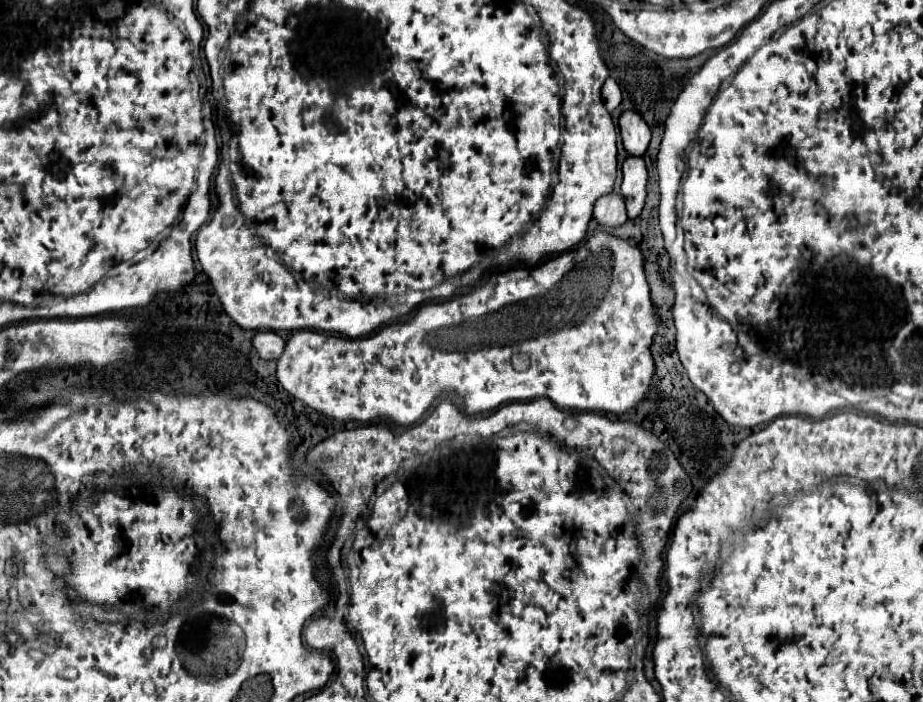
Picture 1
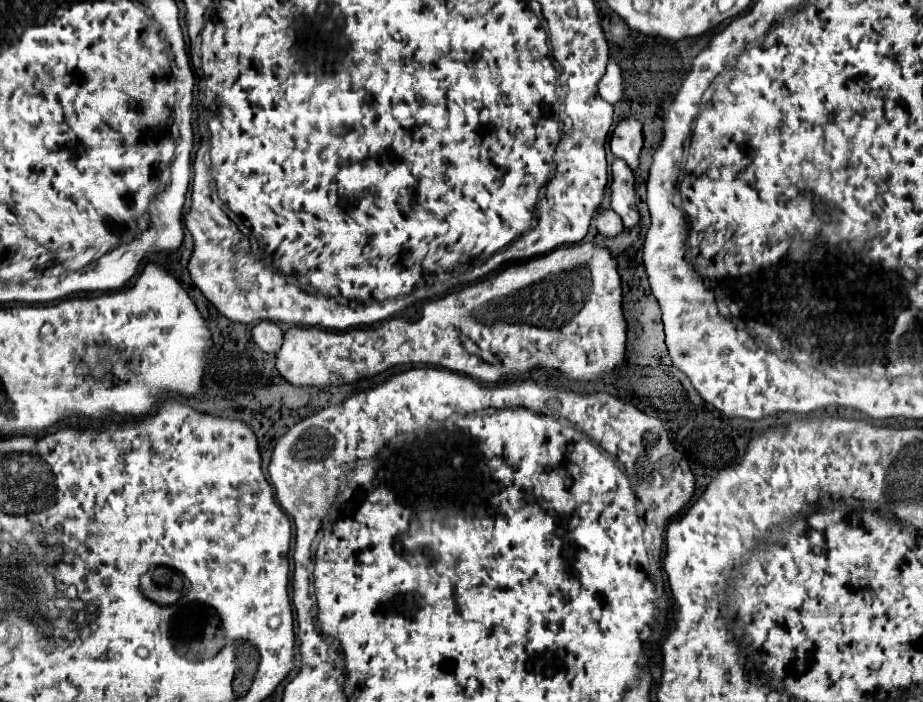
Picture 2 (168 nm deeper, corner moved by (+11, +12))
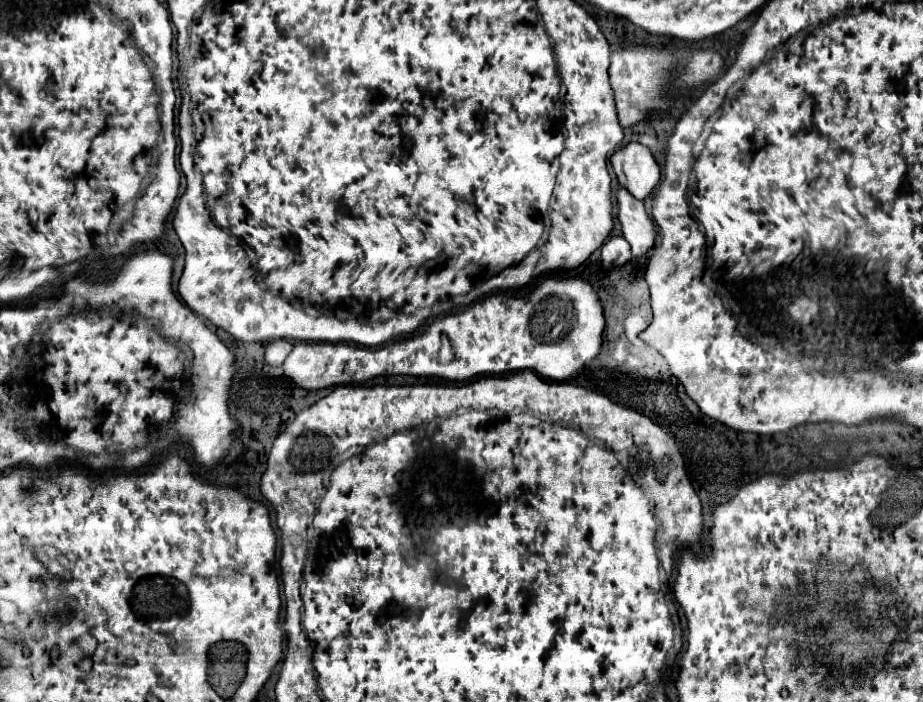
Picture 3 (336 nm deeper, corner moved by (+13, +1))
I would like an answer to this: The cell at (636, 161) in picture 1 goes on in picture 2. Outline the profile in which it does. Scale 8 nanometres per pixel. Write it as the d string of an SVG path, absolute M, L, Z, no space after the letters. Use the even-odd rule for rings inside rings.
M614 160L612 164L612 208L624 220L626 228L634 228L640 222L640 212L636 208L636 190L634 190L634 174L626 162Z

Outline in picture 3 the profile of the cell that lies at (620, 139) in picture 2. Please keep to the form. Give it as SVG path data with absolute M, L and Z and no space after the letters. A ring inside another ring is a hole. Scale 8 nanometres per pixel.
M636 141L620 147L610 157L610 165L620 185L626 187L636 199L650 195L660 181L660 167L656 165L650 149Z

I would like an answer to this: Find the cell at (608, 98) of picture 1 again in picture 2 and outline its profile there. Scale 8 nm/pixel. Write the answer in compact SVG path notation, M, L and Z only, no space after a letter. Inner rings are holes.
M608 62L606 74L598 84L600 88L600 96L610 102L610 104L618 104L622 100L624 94L624 84L622 84L622 70L616 62Z

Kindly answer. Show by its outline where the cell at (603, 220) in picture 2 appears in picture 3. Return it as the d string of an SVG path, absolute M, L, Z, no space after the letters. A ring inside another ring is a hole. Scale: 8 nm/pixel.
M610 237L604 245L602 245L602 267L604 269L612 269L612 267L620 267L626 261L630 261L630 245L624 237Z

